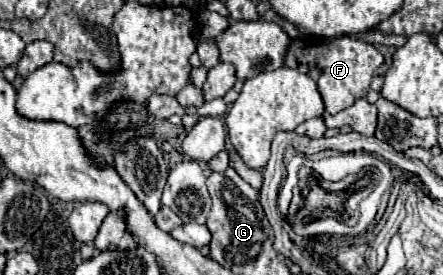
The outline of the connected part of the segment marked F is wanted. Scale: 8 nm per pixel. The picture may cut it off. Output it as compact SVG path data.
M318 36L296 38L292 40L286 56L286 66L308 74L318 84L328 114L338 114L340 110L352 106L358 98L364 98L370 90L374 70L378 70L382 62L384 56L372 44L354 40L350 36L332 38L332 40L318 38Z

